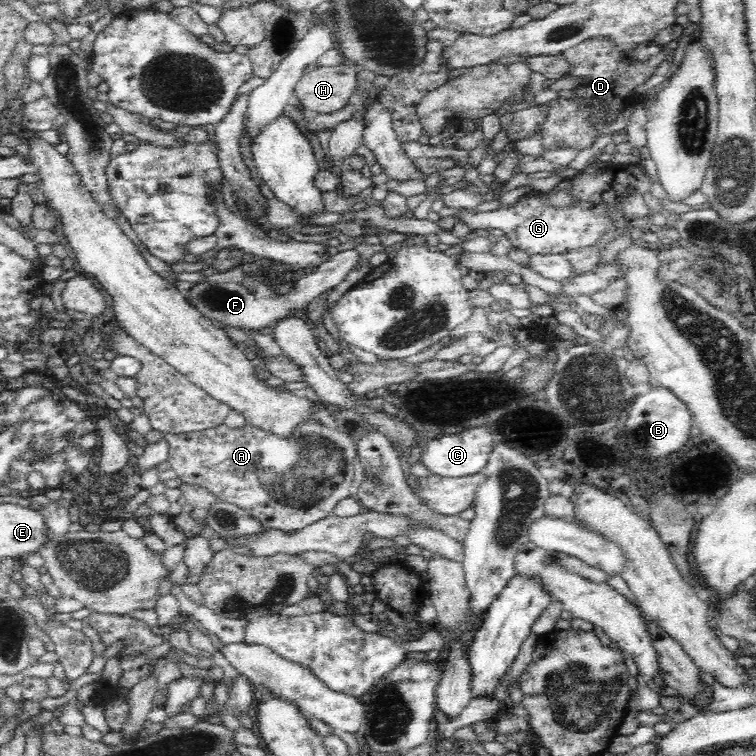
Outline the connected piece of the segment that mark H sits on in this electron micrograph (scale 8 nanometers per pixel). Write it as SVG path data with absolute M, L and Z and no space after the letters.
M345 62L338 66L319 66L308 74L303 74L296 84L294 93L302 106L317 114L332 114L348 105L348 100L357 91L358 72L360 68Z

